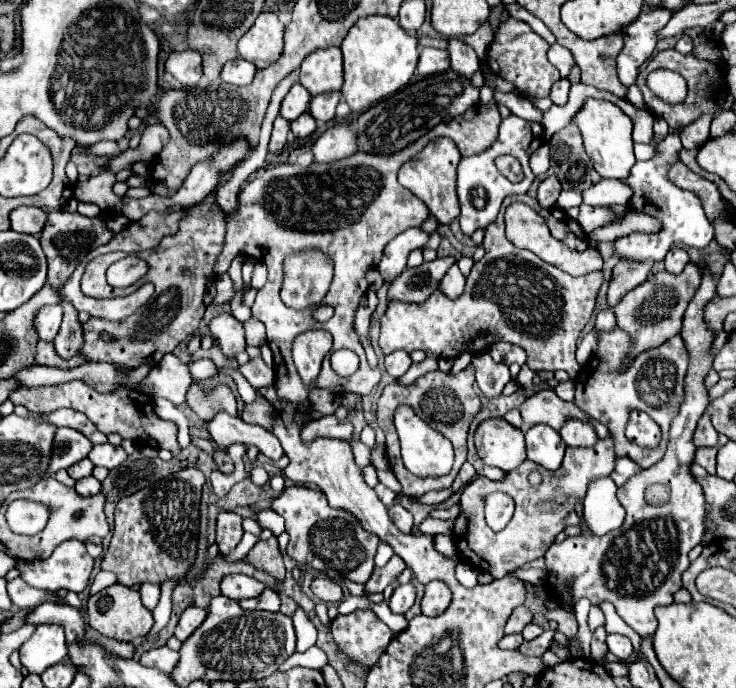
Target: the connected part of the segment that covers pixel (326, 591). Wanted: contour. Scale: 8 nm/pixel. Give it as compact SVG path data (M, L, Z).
M322 576L314 578L312 592L324 602L340 602L342 596L344 596L344 592L342 592L342 588L340 588L340 584L336 580L322 578Z

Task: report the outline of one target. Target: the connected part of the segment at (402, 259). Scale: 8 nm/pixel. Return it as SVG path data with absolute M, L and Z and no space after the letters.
M408 228L406 232L402 232L394 240L390 240L390 244L386 244L382 260L378 262L376 270L382 274L384 280L398 278L402 274L402 270L406 268L408 254L416 248L424 248L428 238L430 236L426 232L422 232L420 228Z

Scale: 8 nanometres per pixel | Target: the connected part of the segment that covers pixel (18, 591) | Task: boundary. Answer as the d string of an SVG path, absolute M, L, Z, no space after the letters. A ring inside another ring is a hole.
M16 578L16 580L10 580L8 582L8 594L12 598L12 602L18 606L18 608L32 608L32 606L38 606L42 602L62 602L56 594L52 592L44 592L44 590L36 590L36 588L30 588L22 578Z

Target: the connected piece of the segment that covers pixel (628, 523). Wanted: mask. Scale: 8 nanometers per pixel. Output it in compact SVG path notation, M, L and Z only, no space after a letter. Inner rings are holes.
M704 264L698 266L702 270L702 282L692 302L688 304L680 330L690 356L684 380L684 402L678 416L670 424L670 438L664 458L658 464L634 474L630 480L626 480L626 484L618 488L618 500L626 508L626 520L622 528L604 536L596 536L581 521L582 536L568 536L564 542L550 546L546 558L548 586L550 592L554 590L554 598L560 600L562 590L566 590L566 580L572 578L574 600L586 596L592 604L600 604L604 600L612 602L618 616L642 638L656 632L654 608L674 602L674 594L682 588L682 572L690 564L688 552L700 544L704 534L704 492L694 476L690 476L690 466L694 464L696 452L692 434L700 416L710 404L704 378L708 376L714 362L712 344L716 332L706 324L704 308L716 296L716 282ZM652 484L664 484L670 488L670 498L660 506L650 506L644 500L644 492ZM666 536L678 536L682 540L670 540L670 544L666 544Z

